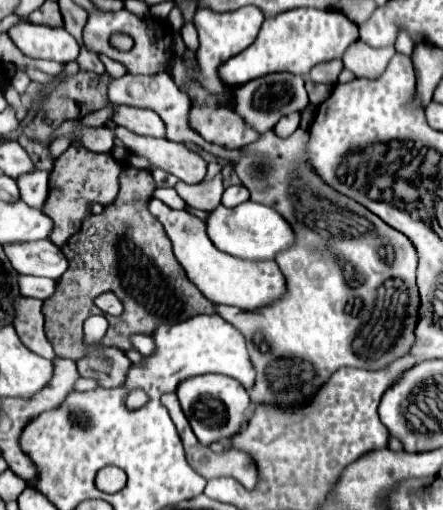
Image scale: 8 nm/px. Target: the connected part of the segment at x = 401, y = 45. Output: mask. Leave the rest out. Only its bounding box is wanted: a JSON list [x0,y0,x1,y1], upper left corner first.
[395,31,413,55]

